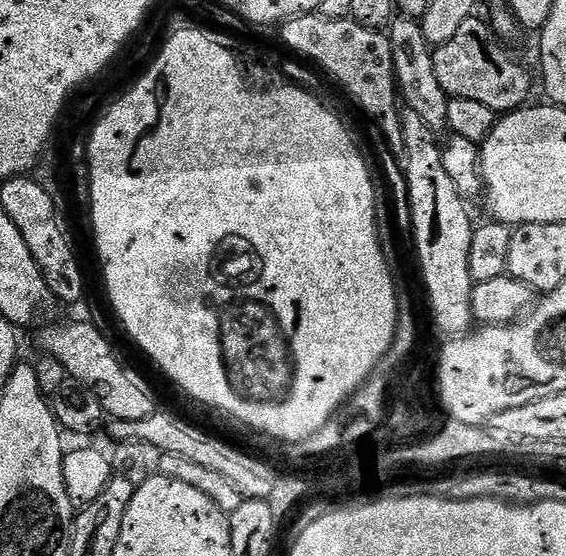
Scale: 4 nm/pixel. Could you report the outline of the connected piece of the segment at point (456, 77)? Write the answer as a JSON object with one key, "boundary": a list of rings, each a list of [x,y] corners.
{"boundary":[[[479,16],[468,18],[451,40],[432,51],[438,84],[442,84],[449,98],[478,100],[497,112],[521,109],[529,101],[532,78],[527,68],[503,45],[507,46],[485,19],[483,22]]]}

